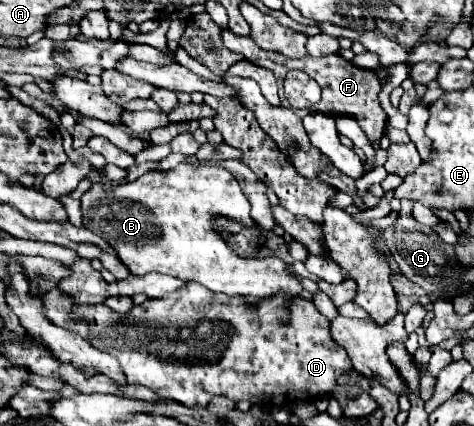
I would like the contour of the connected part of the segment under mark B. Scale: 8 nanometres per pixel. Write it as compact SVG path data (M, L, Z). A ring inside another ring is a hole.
M182 163L182 173L148 171L134 183L110 187L106 197L84 195L82 215L84 227L102 239L108 239L122 263L134 275L156 271L182 281L198 281L212 293L224 293L226 297L240 295L248 305L282 293L286 301L284 307L288 309L290 301L302 293L298 277L284 261L278 257L240 257L226 245L226 239L218 229L214 229L214 217L226 217L244 227L256 227L256 221L250 217L246 195L238 187L234 175L226 169Z

